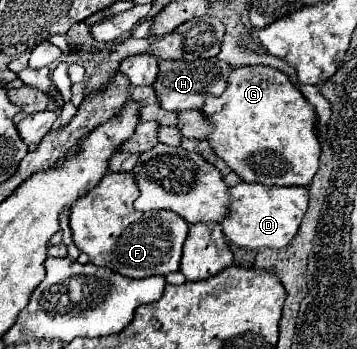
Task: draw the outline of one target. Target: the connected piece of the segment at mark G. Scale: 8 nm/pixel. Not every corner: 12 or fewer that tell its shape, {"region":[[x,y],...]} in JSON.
{"region":[[236,67],[208,95],[210,149],[244,181],[308,185],[314,107]]}

